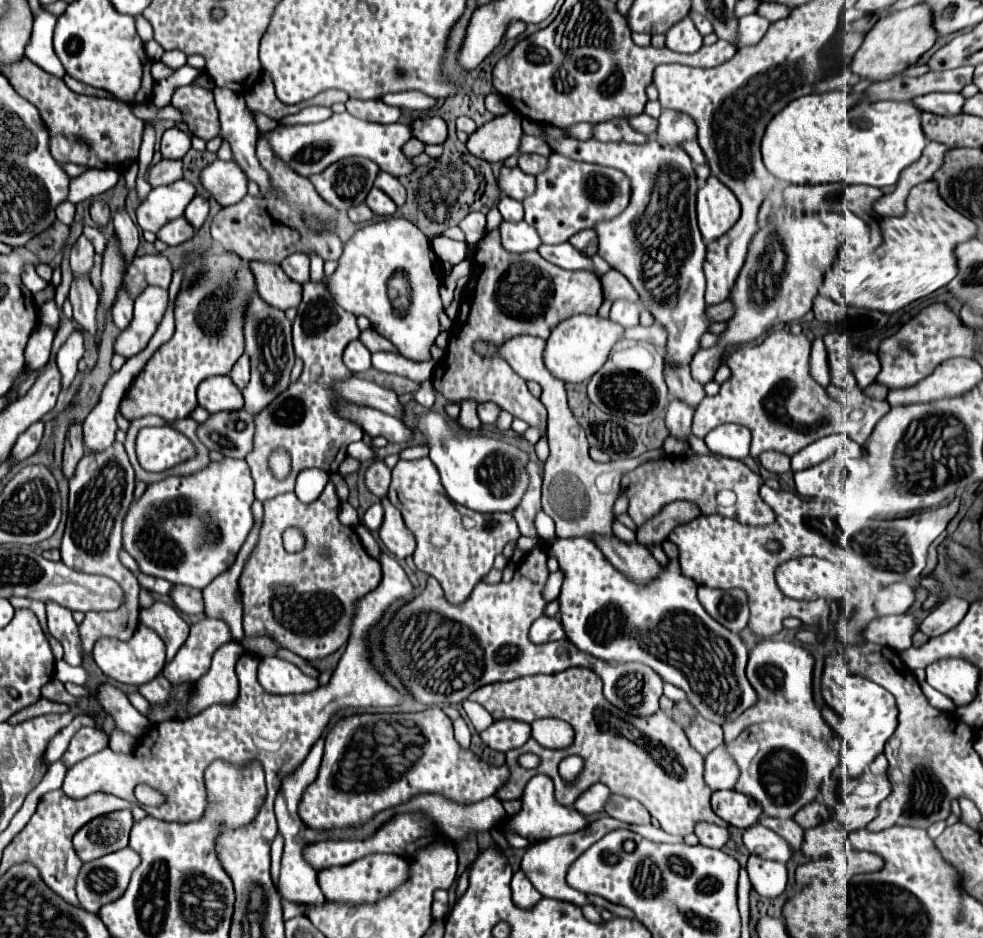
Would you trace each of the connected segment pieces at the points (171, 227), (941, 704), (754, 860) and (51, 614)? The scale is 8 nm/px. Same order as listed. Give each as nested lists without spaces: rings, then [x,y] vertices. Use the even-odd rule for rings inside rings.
[[[175,218],[173,222],[167,222],[159,230],[157,238],[161,238],[169,246],[177,246],[177,244],[191,240],[193,234],[195,234],[195,230],[193,230],[193,226],[189,226],[189,222],[185,222],[185,218]]]
[[[927,682],[921,684],[921,690],[923,690],[923,694],[927,696],[927,700],[929,700],[931,706],[935,706],[935,708],[939,708],[939,710],[943,710],[943,712],[945,712],[947,708],[955,708],[955,704],[953,704],[953,700],[951,700],[949,696],[945,696],[945,694],[941,694],[939,690],[931,688]]]
[[[749,856],[747,872],[753,888],[765,898],[777,898],[787,886],[787,868],[781,862]]]
[[[49,602],[47,604],[47,622],[49,622],[49,634],[57,642],[61,642],[61,646],[65,648],[65,662],[71,666],[81,666],[77,624],[71,616],[71,610]]]

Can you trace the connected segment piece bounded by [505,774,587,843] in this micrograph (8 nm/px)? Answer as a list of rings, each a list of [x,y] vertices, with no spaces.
[[[533,776],[523,792],[523,810],[509,818],[509,822],[505,824],[505,830],[513,830],[519,835],[529,838],[530,842],[555,838],[555,836],[563,836],[563,834],[571,834],[581,830],[583,826],[587,826],[587,818],[583,814],[579,814],[575,808],[565,808],[555,800],[555,790],[553,790],[553,782],[549,776]]]

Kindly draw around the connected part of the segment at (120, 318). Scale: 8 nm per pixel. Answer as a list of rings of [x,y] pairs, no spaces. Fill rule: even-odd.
[[[121,282],[121,290],[117,292],[117,298],[111,306],[111,316],[113,316],[113,322],[119,330],[127,328],[131,318],[133,318],[133,298],[129,296],[129,292],[125,290],[123,282]]]

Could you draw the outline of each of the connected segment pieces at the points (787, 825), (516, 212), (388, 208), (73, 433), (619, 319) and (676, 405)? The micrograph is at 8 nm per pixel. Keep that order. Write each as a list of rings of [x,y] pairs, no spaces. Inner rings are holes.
[[[761,816],[761,824],[763,824],[763,826],[767,826],[767,828],[771,828],[773,832],[777,832],[779,836],[783,836],[783,838],[793,846],[793,850],[799,850],[799,848],[801,848],[805,830],[803,830],[803,828],[801,828],[793,818],[783,820],[783,818],[769,818],[769,816]]]
[[[501,196],[499,212],[501,212],[503,220],[513,220],[513,222],[523,220],[523,204],[513,200],[513,198],[509,198],[509,196]]]
[[[373,188],[373,190],[369,192],[369,196],[367,196],[367,206],[369,206],[377,216],[391,216],[391,214],[395,214],[395,210],[397,210],[397,204],[395,204],[387,194],[383,194],[383,190],[377,190],[377,188]]]
[[[71,424],[69,426],[69,434],[67,434],[67,442],[65,442],[65,452],[63,452],[63,476],[69,480],[75,470],[77,470],[77,462],[83,458],[85,454],[85,446],[83,446],[83,436],[81,436],[81,424]]]
[[[615,300],[611,306],[611,316],[613,322],[621,324],[623,328],[631,328],[639,324],[639,306],[629,300]]]
[[[673,398],[671,404],[669,404],[669,408],[667,408],[667,414],[665,414],[665,422],[667,422],[669,434],[677,436],[681,440],[687,440],[689,430],[691,430],[693,412],[695,412],[693,406],[689,406],[689,404]]]

